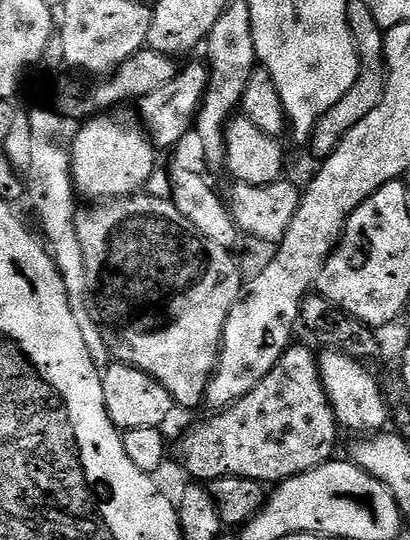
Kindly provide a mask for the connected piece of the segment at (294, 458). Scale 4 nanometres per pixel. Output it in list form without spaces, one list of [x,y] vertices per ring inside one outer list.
[[[290,344],[275,367],[243,399],[234,405],[214,412],[213,417],[193,425],[181,437],[177,445],[177,457],[190,473],[190,478],[208,483],[220,477],[246,477],[262,483],[280,483],[303,471],[318,469],[334,460],[339,426],[337,416],[329,402],[327,391],[321,382],[318,354],[305,345]]]

